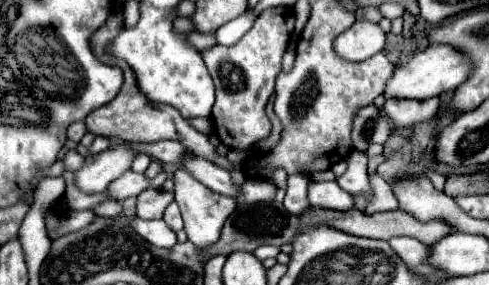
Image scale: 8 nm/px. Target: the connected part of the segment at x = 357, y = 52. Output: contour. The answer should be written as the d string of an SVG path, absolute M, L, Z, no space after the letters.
M366 19L354 21L354 25L340 33L334 41L334 49L342 59L348 61L364 61L384 49L386 35L378 23L370 23Z

